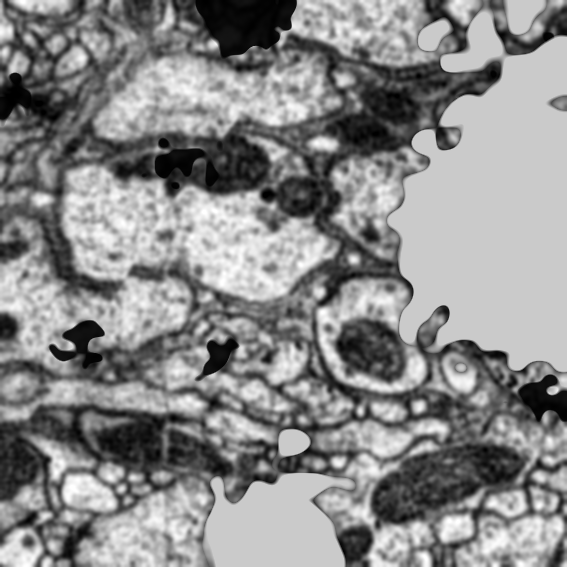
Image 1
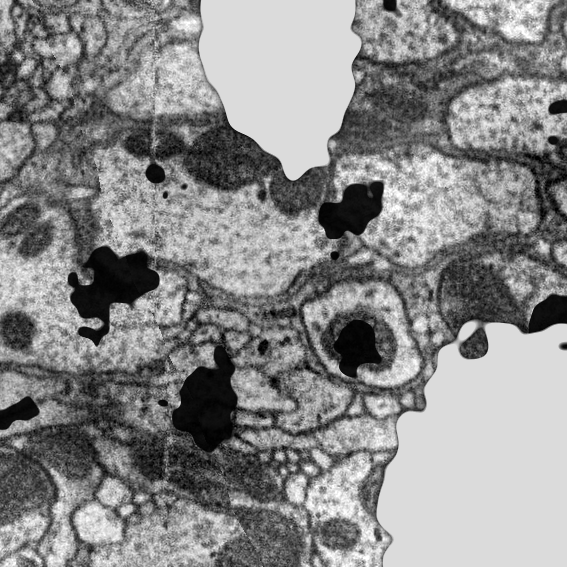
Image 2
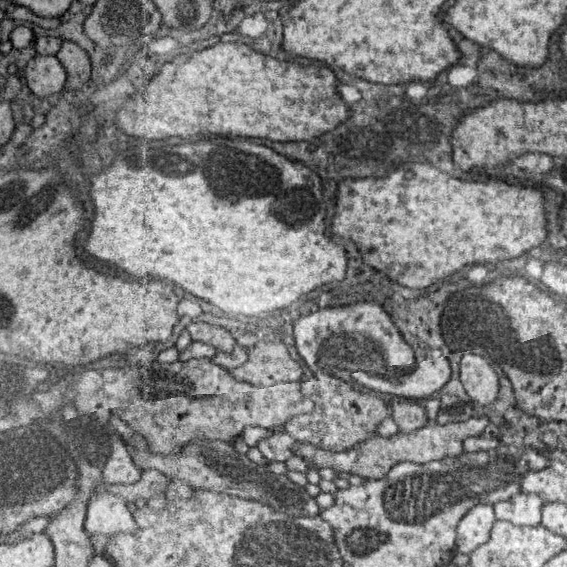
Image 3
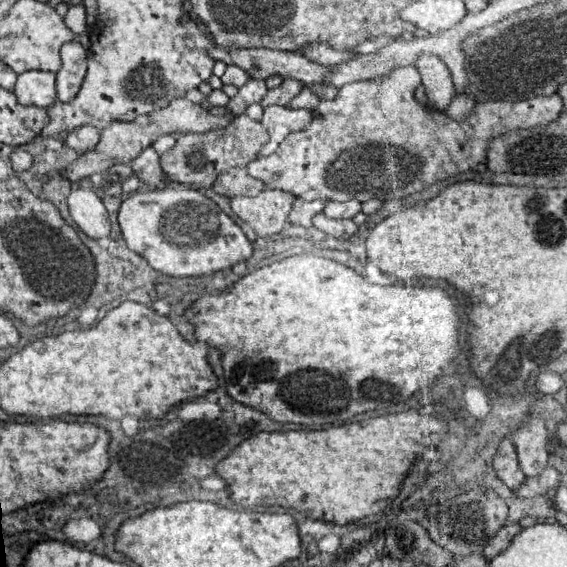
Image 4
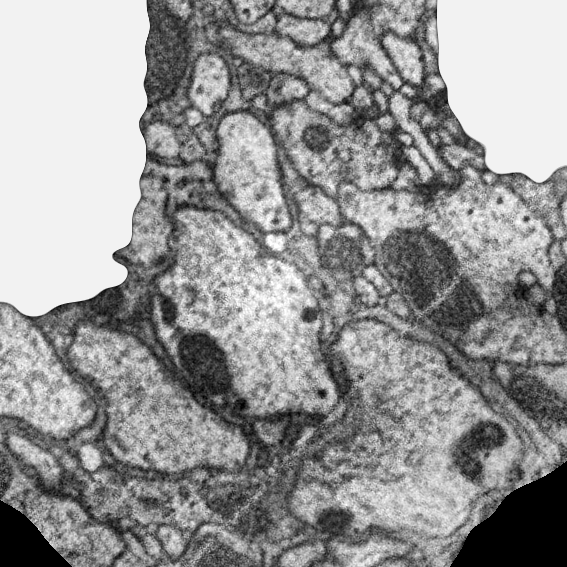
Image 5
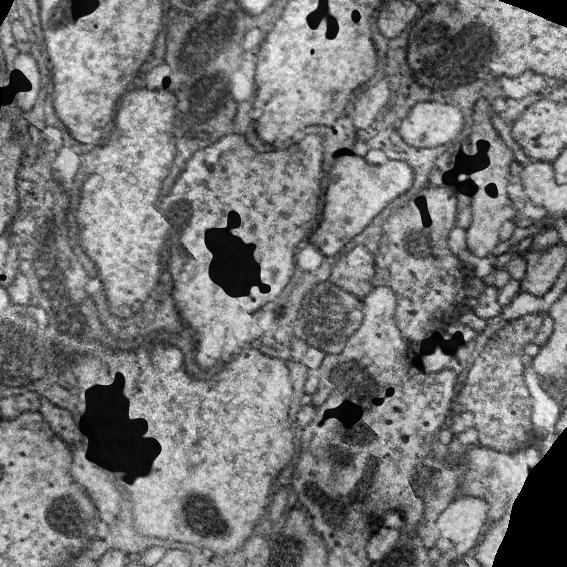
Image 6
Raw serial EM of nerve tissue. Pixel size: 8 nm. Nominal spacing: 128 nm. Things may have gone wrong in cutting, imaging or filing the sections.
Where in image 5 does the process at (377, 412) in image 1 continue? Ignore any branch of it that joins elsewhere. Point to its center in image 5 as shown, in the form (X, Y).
(284, 87)

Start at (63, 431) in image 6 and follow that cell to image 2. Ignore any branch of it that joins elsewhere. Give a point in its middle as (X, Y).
(92, 33)

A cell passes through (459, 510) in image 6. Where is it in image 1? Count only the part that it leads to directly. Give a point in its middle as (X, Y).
(83, 492)

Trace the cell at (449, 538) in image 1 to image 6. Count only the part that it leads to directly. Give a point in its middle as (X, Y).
(538, 178)

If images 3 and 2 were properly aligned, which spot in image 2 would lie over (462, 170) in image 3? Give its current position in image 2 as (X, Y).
(472, 153)

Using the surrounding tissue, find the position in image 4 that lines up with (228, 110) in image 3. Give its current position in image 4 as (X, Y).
(349, 452)

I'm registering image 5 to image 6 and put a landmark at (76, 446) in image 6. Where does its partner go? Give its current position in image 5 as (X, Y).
(343, 542)

